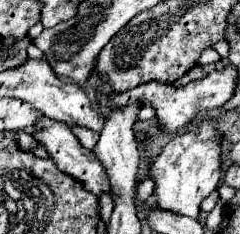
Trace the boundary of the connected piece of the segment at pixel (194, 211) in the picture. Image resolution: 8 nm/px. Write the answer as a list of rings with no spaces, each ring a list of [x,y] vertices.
[[[200,122],[198,130],[174,136],[164,150],[158,154],[150,168],[150,178],[154,180],[154,206],[158,210],[170,210],[180,216],[200,218],[200,204],[218,188],[220,182],[220,154],[222,148],[218,144],[220,132],[212,122]]]

